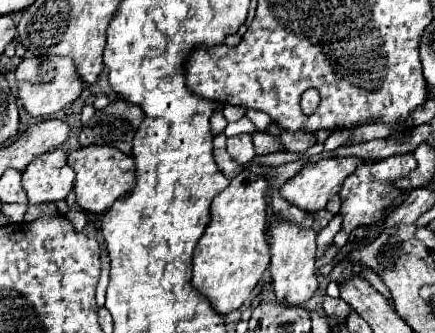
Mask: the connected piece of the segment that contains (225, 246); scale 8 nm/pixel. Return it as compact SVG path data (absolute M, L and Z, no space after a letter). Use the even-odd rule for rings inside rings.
M241 171L227 189L215 195L211 203L211 221L193 253L191 285L197 293L207 295L213 309L223 317L245 303L271 259L269 245L263 237L267 229L265 189L267 179L263 175Z

